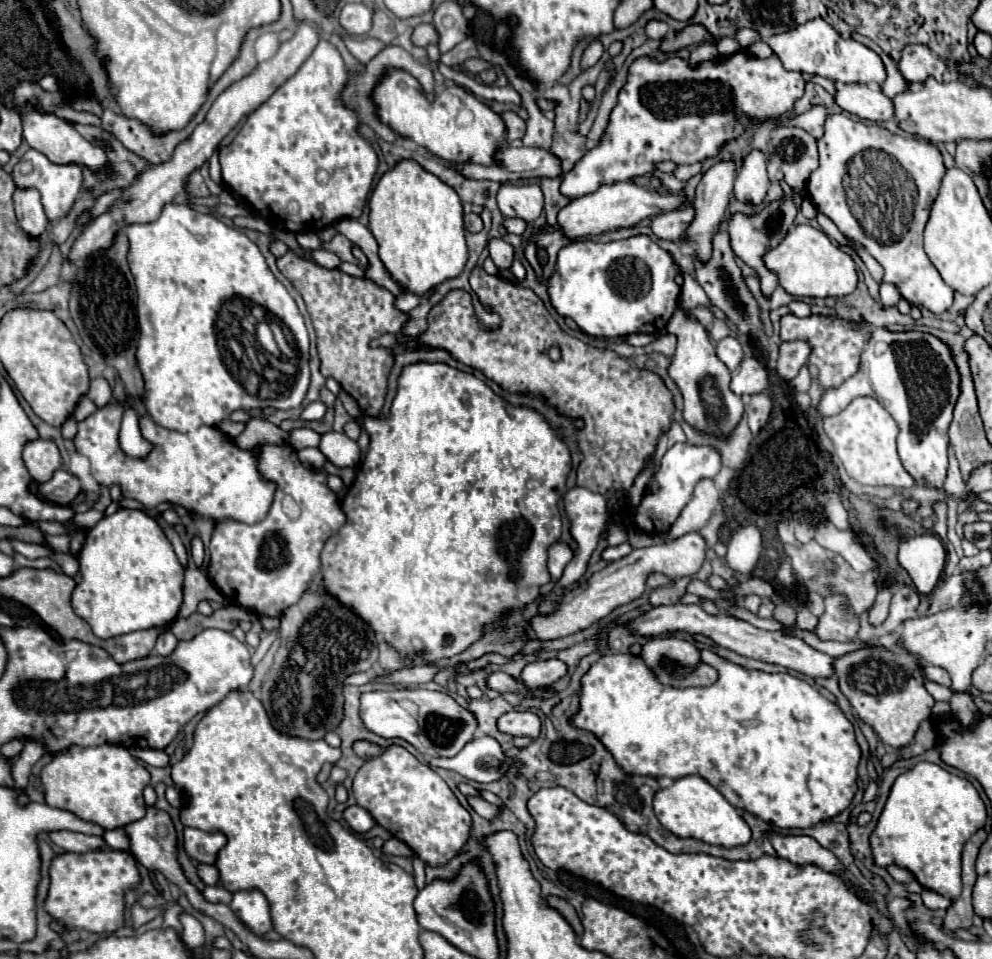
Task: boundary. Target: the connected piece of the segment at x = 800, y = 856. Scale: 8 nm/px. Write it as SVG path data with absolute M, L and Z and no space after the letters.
M766 830L764 836L772 842L778 856L792 860L794 864L816 864L822 870L830 870L836 874L846 872L838 858L830 850L822 848L812 836L782 836L774 830Z

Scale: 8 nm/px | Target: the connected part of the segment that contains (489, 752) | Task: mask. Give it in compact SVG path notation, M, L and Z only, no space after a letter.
M482 736L478 740L468 742L456 756L432 758L428 764L432 768L454 770L468 780L488 784L504 778L504 774L516 764L516 760L502 750L496 738Z

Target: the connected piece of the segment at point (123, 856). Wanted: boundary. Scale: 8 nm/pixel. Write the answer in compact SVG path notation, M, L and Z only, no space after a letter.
M96 850L88 854L56 854L50 864L50 890L44 910L72 928L96 934L112 934L124 926L124 892L136 890L142 876L136 858L122 850Z

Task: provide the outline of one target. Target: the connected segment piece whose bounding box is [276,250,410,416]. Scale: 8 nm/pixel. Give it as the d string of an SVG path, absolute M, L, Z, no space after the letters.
M292 250L278 258L276 264L306 302L318 336L322 376L332 376L358 402L364 416L380 416L388 392L388 374L394 366L394 352L388 354L382 346L372 348L370 340L380 338L382 334L396 334L396 340L402 346L406 340L402 330L410 316L396 308L396 298L386 288L368 278L354 278L338 268L328 270L310 256L302 258Z

